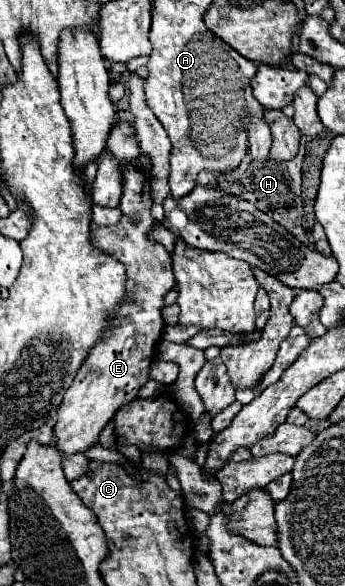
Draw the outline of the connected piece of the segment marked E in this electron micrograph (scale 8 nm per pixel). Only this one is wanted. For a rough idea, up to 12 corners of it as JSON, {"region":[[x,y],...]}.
{"region":[[149,178],[91,244],[127,268],[115,328],[57,408],[55,448],[87,452],[149,380],[175,276],[151,242]]}

